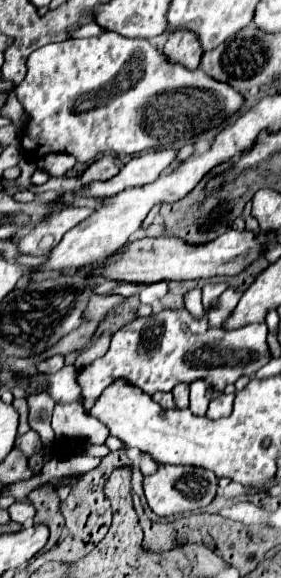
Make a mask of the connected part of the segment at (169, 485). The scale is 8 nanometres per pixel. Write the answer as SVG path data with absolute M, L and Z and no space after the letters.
M161 465L155 475L149 475L143 479L143 489L145 489L145 497L147 497L147 503L153 509L153 513L159 517L169 517L169 515L185 513L185 511L205 509L215 499L217 483L219 483L219 479L211 471L199 469L199 467Z

